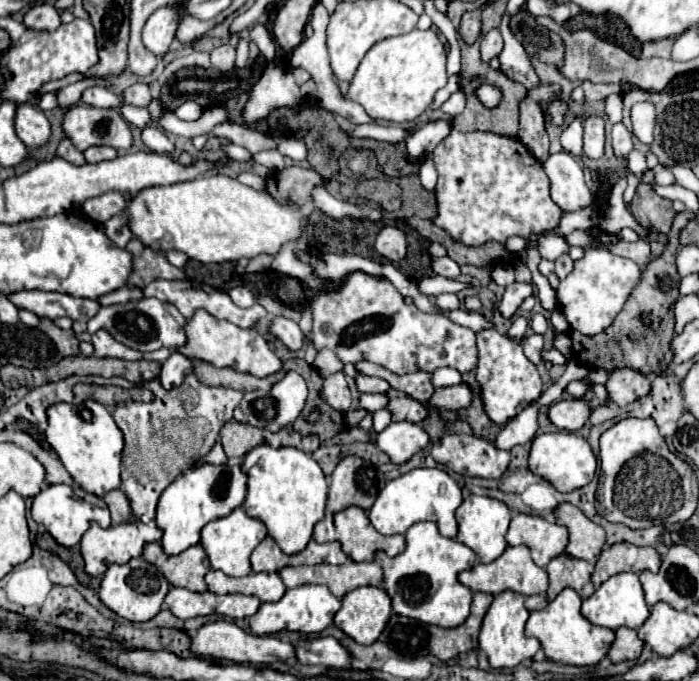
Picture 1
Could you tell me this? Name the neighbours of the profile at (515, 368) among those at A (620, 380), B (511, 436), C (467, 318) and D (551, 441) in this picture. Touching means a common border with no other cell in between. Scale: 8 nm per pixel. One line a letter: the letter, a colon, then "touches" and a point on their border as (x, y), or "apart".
A: apart
B: touches (518, 413)
C: touches (484, 329)
D: apart

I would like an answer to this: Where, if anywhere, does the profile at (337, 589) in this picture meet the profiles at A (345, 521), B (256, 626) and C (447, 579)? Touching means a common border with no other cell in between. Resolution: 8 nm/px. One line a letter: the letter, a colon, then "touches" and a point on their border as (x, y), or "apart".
A: touches (360, 561)
B: touches (320, 584)
C: touches (381, 571)

